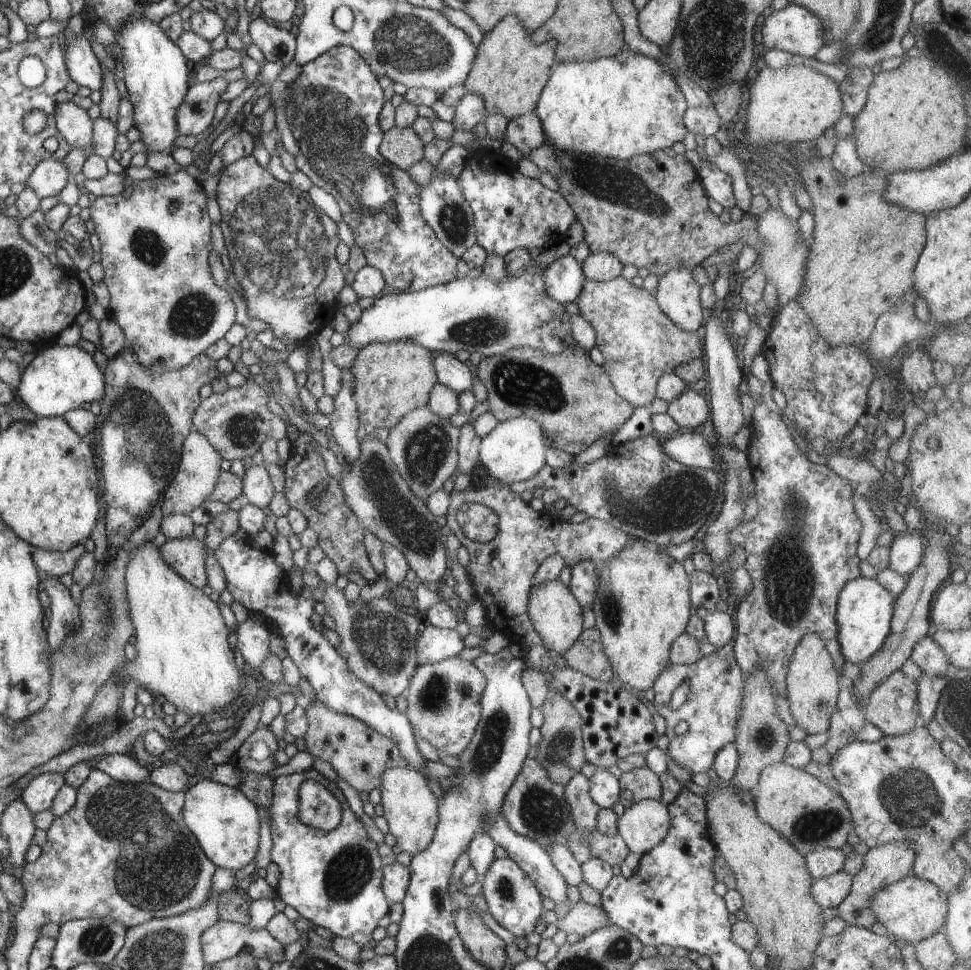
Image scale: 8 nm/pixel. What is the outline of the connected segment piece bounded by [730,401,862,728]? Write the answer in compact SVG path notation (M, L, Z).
M758 402L751 416L749 445L747 457L749 467L760 468L760 472L768 478L756 478L755 488L772 486L778 492L758 492L756 495L759 511L748 523L737 526L730 533L730 540L735 548L746 550L746 561L743 567L750 573L753 587L746 599L736 610L735 640L733 653L736 662L744 676L751 675L755 669L765 669L767 679L777 692L776 710L780 720L790 728L794 728L795 720L787 700L787 672L795 648L806 636L817 634L826 645L826 650L835 660L837 671L846 662L840 652L837 639L838 625L836 622L837 598L848 582L858 579L861 560L856 555L858 538L860 536L860 519L856 515L852 496L854 490L844 479L834 473L826 464L812 463L806 454L802 453L794 438L791 425L783 416L770 411L764 402Z

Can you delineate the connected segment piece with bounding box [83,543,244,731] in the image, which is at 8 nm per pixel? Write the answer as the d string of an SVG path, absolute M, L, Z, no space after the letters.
M150 543L138 547L127 566L127 593L131 607L131 621L134 623L134 646L136 656L123 666L119 672L119 681L108 681L95 697L94 704L83 718L83 728L88 731L96 728L103 719L108 719L121 708L124 688L134 680L139 686L150 691L154 697L164 696L177 710L186 713L190 718L210 716L218 710L228 708L244 689L243 675L234 661L234 653L228 643L228 628L220 611L218 602L213 602L202 589L192 586L180 576L162 556L161 548Z

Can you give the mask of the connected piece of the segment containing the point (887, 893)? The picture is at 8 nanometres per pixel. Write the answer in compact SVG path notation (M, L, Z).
M910 874L876 891L871 902L871 909L876 915L876 920L887 928L888 934L896 936L898 940L917 945L925 938L930 938L938 931L944 930L948 914L948 899L948 894L941 891L933 882Z

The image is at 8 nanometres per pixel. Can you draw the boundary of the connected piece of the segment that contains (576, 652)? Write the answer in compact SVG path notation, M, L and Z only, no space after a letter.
M596 628L584 629L579 639L563 654L567 666L590 678L610 683L615 681L612 665L605 655L601 634Z

